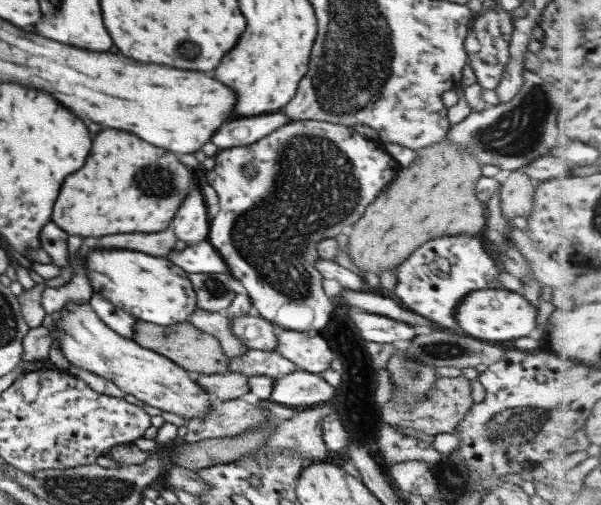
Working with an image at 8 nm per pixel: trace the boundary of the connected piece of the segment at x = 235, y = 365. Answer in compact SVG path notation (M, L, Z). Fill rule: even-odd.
M247 349L241 356L227 358L227 369L241 373L246 378L254 375L277 378L292 373L297 367L274 350Z

